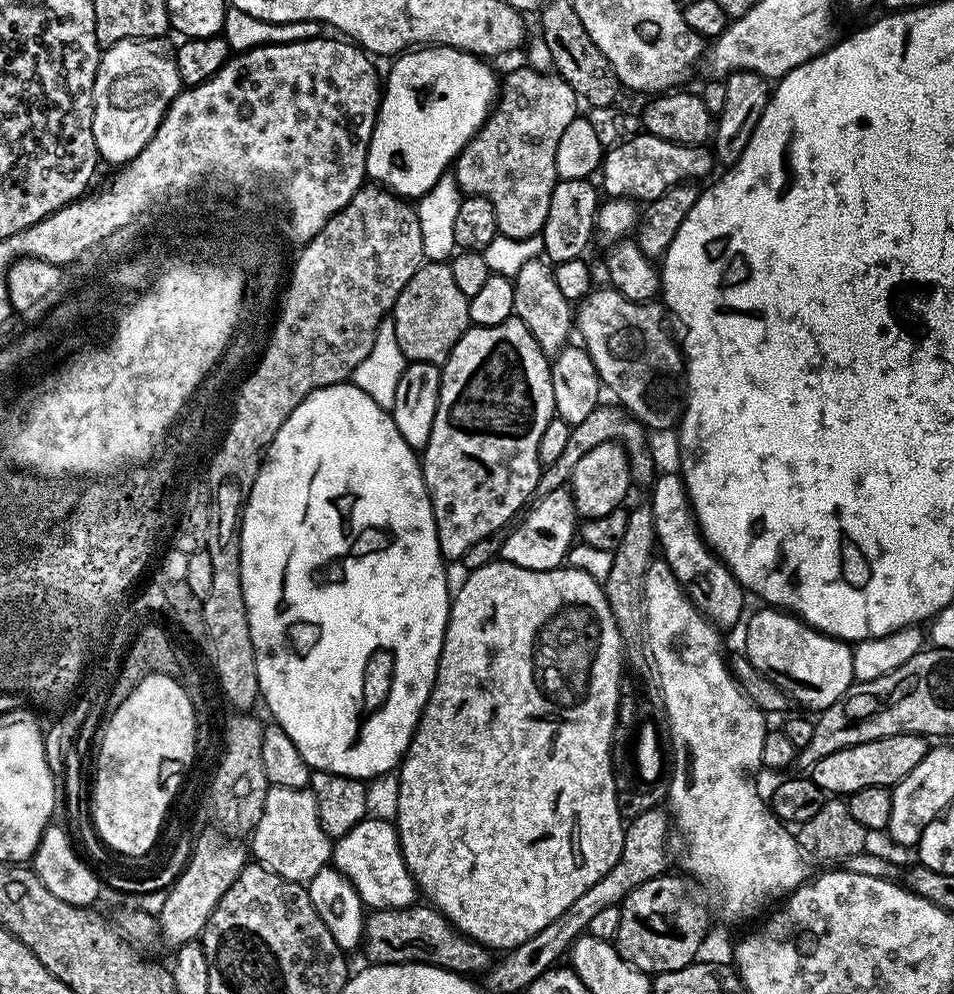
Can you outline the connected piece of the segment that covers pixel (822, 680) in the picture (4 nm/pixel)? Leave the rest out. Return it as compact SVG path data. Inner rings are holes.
M771 606L760 609L747 617L744 628L743 655L766 678L770 678L789 698L796 700L804 708L813 708L816 714L834 706L848 687L853 684L853 645L843 640L835 640L811 628L799 616Z

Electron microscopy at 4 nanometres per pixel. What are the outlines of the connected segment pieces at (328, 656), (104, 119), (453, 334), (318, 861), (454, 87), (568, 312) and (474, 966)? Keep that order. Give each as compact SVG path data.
M351 382L314 390L306 398L302 398L302 402L298 402L298 406L294 406L290 418L286 418L286 422L282 422L282 430L278 430L278 434L272 439L272 445L268 447L260 465L258 478L250 490L248 501L244 504L244 510L240 517L240 565L242 566L242 594L246 598L250 638L254 642L260 695L262 704L265 704L272 711L271 719L279 724L282 730L286 730L286 734L290 734L290 742L294 742L294 746L298 746L298 754L302 754L302 758L307 762L308 767L317 772L333 772L334 774L349 776L355 780L371 782L375 776L384 776L391 768L393 771L408 754L412 736L416 733L420 715L428 701L432 684L436 680L436 667L440 661L444 632L448 628L450 588L448 592L448 572L444 569L446 561L438 546L438 530L434 522L434 510L424 485L424 470L421 461L418 459L417 449L411 448L406 442L406 438L402 438L402 434L398 434L398 426L394 426L392 413L389 409L378 406L378 402L374 402L374 398L370 398L370 394L366 394L366 390L358 390L358 386Z
M156 38L123 40L103 49L92 91L92 134L101 161L109 160L115 166L123 166L133 160L148 145L150 138L164 121L164 111L182 90L173 53L167 52L160 43Z
M425 262L406 282L402 294L394 302L390 319L394 322L394 334L398 334L398 346L405 361L417 364L426 362L442 366L448 360L450 350L470 327L468 319L469 296L454 286L454 274L450 274L448 262Z
M269 787L266 806L262 806L262 818L250 833L250 852L255 863L269 868L287 880L307 882L318 870L329 867L332 858L333 837L322 830L318 818L318 802L308 788Z
M420 46L397 55L391 64L388 76L386 72L380 109L376 112L376 125L366 154L366 176L369 181L398 196L419 198L449 171L461 150L484 125L498 99L498 76L496 80L487 59L464 52L461 48Z
M537 258L527 261L512 280L514 286L514 316L530 330L534 342L551 358L569 343L568 335L574 332L574 304L558 291L554 282L553 265L547 259Z
M420 907L377 908L367 913L362 952L369 956L372 964L429 964L469 978L492 967L494 956L485 944L462 935L435 908Z

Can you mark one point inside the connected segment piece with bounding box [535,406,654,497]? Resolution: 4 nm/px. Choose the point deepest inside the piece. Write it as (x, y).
(604, 425)

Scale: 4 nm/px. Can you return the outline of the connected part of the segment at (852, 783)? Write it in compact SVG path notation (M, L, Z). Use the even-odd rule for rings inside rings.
M894 734L890 738L878 738L870 742L862 742L858 746L850 746L846 750L838 750L838 754L830 754L822 758L810 769L810 778L817 786L836 798L844 798L858 790L866 790L870 786L891 789L922 758L926 758L929 741L922 736L915 734Z

